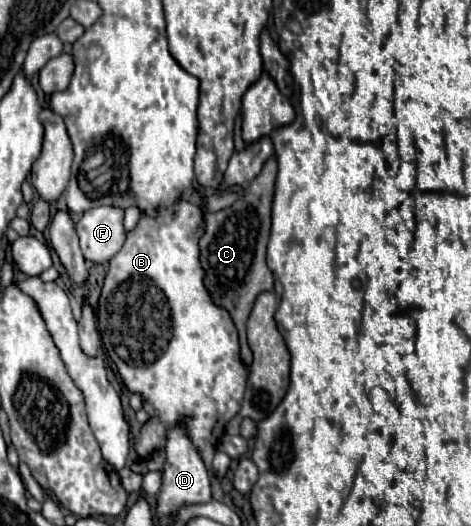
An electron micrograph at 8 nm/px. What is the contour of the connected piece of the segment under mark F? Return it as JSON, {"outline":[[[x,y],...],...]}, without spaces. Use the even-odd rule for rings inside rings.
{"outline":[[[97,206],[79,218],[77,232],[85,260],[109,262],[119,252],[127,238],[123,214],[125,210],[117,206]]]}

